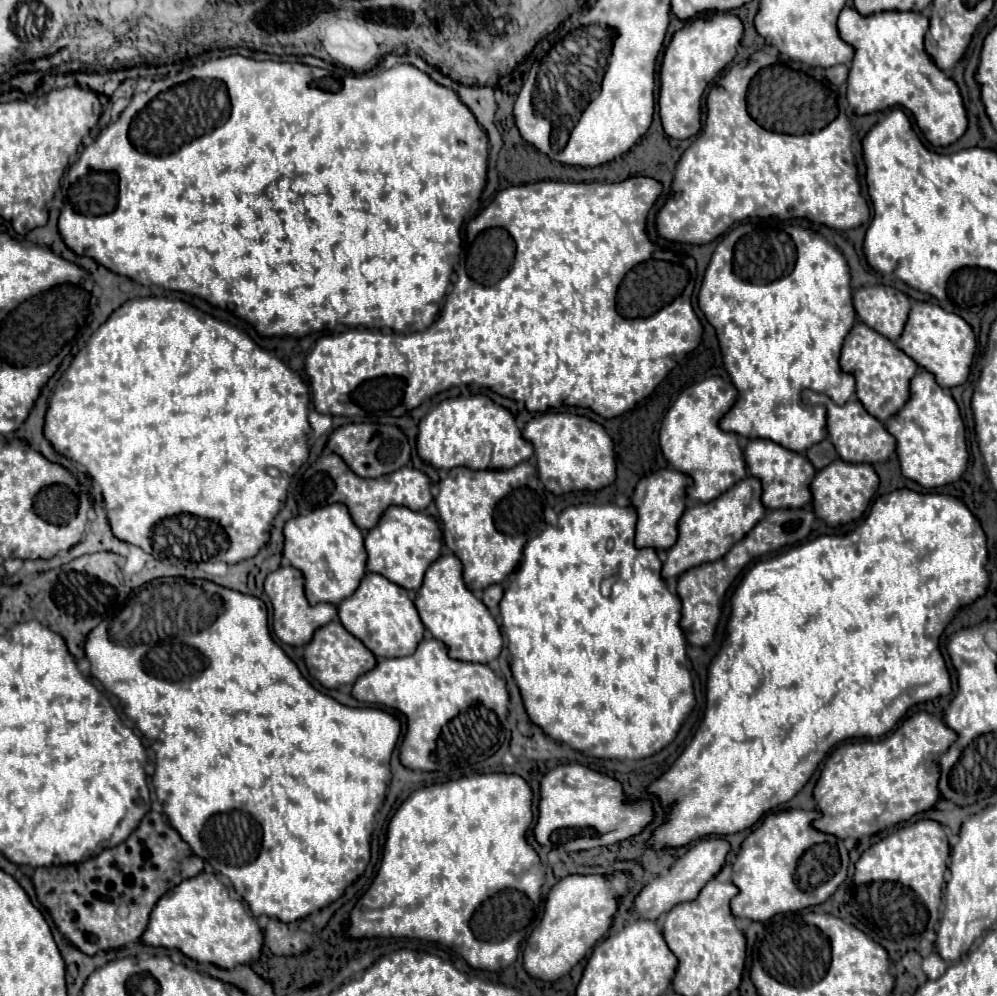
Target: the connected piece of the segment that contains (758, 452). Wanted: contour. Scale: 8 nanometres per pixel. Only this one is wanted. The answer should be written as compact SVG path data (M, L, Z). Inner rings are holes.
M752 439L744 449L744 461L752 477L762 483L762 503L768 509L798 509L810 503L810 481L814 477L814 467L802 453L788 451L768 439ZM800 481L800 489L798 483Z

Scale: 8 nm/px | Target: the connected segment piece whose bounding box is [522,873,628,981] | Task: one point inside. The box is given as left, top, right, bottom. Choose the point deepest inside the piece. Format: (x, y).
(579, 910)

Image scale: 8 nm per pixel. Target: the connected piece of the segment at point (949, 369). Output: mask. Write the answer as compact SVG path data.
M912 303L904 333L896 341L896 347L902 349L920 367L928 369L940 387L950 389L966 381L976 351L976 339L970 325L962 317L946 313L942 307L932 303Z

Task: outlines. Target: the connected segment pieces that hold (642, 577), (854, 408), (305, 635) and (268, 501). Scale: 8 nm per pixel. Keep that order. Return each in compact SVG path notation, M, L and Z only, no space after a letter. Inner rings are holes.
M578 505L568 507L560 513L558 523L542 531L524 547L524 557L508 581L504 597L500 601L500 617L502 617L502 633L508 639L510 651L510 671L520 689L524 709L534 725L538 725L548 737L580 751L586 755L594 755L598 759L618 759L618 761L636 761L650 757L664 749L678 733L680 725L684 723L686 715L694 707L694 689L692 677L688 671L686 659L686 639L680 629L680 599L666 589L664 579L660 577L662 563L654 549L636 549L634 547L634 525L636 525L636 511L632 507L618 507L618 505ZM608 539L614 541L614 547L608 551ZM618 575L612 585L612 595L602 597L600 583L606 577Z
M848 401L842 407L834 403L828 405L828 435L840 459L848 463L870 463L870 465L884 463L896 447L896 439L886 431L886 427L878 419L874 419L862 407L860 401Z
M282 565L278 567L274 573L270 573L264 581L264 591L274 607L274 615L272 615L272 629L274 635L286 643L286 645L304 645L312 639L312 633L326 625L328 621L332 621L336 617L336 607L328 605L328 603L318 603L314 607L308 605L306 595L304 595L304 577L298 569L294 569L292 565Z
M152 297L124 303L122 309L116 309L108 317L108 321L92 333L88 345L74 355L68 371L58 379L52 399L48 403L44 419L44 437L52 443L52 447L58 453L68 451L68 457L72 461L86 467L92 483L98 483L102 487L106 519L116 539L144 549L154 559L168 559L170 563L184 559L192 561L192 569L198 569L198 565L204 561L238 563L248 557L254 557L258 549L270 539L270 523L280 511L280 505L286 499L290 485L290 476L281 472L282 467L292 467L294 463L304 463L308 459L308 403L310 395L302 377L290 371L272 353L260 349L244 331L222 323L214 317L208 317L180 299Z

